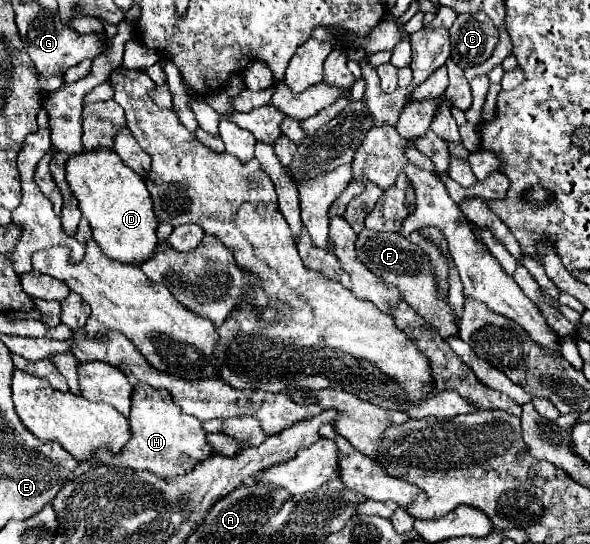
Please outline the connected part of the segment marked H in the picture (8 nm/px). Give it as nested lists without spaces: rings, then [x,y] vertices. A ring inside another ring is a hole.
[[[150,385],[134,387],[128,425],[130,425],[132,437],[120,449],[118,455],[110,453],[110,449],[102,447],[96,451],[96,455],[90,461],[82,461],[68,479],[80,477],[82,473],[90,471],[98,463],[102,463],[106,467],[130,467],[134,471],[146,469],[158,477],[176,477],[176,475],[190,473],[198,461],[212,455],[212,449],[206,441],[206,431],[202,429],[202,423],[196,417],[182,413],[182,409],[172,401],[172,397],[170,397],[170,393],[166,393],[166,389],[150,389]]]

